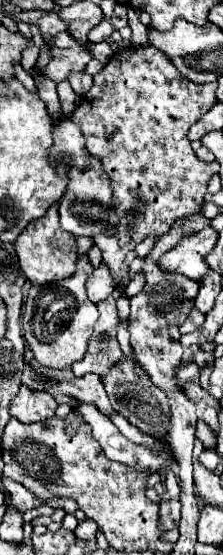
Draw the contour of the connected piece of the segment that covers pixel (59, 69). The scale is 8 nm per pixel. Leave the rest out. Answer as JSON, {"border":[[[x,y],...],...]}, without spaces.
{"border":[[[59,33],[53,37],[51,45],[47,45],[51,51],[51,61],[45,67],[33,65],[35,73],[43,73],[45,77],[53,81],[65,81],[65,77],[71,71],[83,71],[85,65],[91,61],[91,53],[85,51],[85,47],[77,41],[71,41],[69,33]]]}

